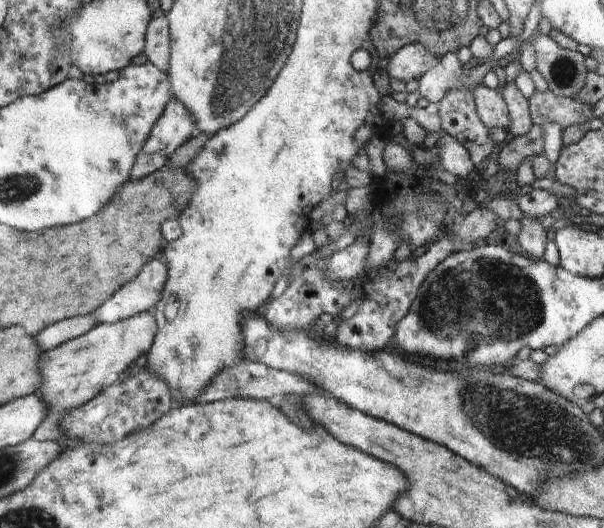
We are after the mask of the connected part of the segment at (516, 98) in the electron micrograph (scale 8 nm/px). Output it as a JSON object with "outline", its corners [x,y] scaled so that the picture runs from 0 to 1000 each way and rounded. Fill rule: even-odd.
{"outline":[[[853,155],[838,157],[829,176],[844,216],[841,250],[848,250],[854,259],[871,256],[882,237],[876,210],[876,188],[861,174]]]}

